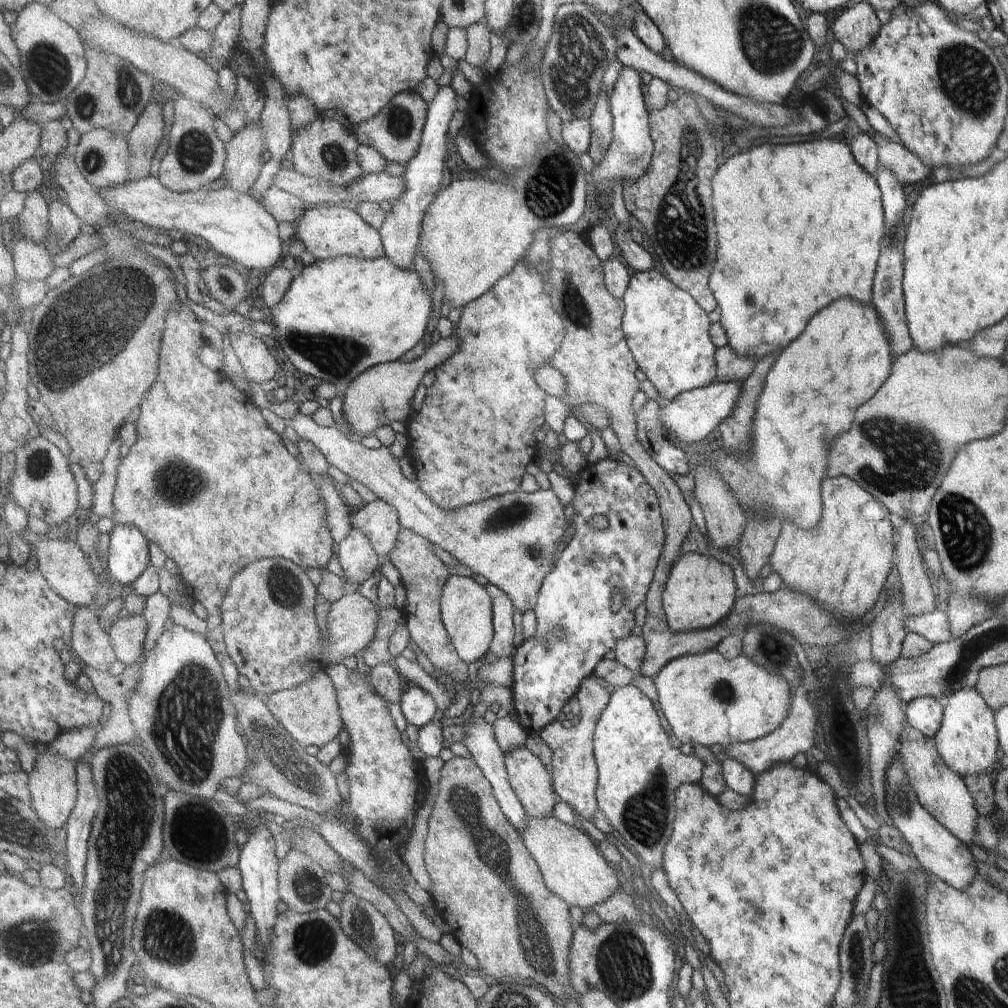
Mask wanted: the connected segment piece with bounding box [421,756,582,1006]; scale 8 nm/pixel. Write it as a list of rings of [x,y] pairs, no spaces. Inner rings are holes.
[[[454,757],[445,763],[441,771],[440,793],[436,798],[435,806],[427,819],[427,834],[423,843],[422,858],[426,865],[428,876],[431,880],[431,889],[433,904],[438,909],[442,919],[451,927],[451,934],[468,950],[470,950],[478,959],[479,969],[482,973],[494,976],[499,982],[504,976],[519,976],[519,978],[531,978],[535,982],[542,984],[549,992],[567,1002],[573,998],[579,1006],[582,1002],[582,993],[575,990],[572,983],[572,948],[576,933],[576,924],[571,912],[569,912],[569,904],[559,895],[546,885],[546,879],[538,862],[534,859],[534,855],[526,847],[526,843],[522,839],[520,832],[511,824],[507,815],[503,812],[502,806],[496,797],[494,787],[487,780],[486,774],[481,770],[478,762],[473,758],[466,759],[463,757]]]

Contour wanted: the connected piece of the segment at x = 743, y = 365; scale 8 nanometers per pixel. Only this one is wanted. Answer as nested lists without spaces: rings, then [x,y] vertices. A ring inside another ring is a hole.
[[[729,345],[718,348],[714,354],[716,362],[715,383],[730,383],[744,381],[753,370],[755,359],[737,356]]]

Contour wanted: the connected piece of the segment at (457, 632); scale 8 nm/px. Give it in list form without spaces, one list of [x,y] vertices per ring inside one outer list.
[[[451,575],[442,594],[442,619],[458,650],[467,663],[484,660],[494,641],[494,598],[485,586],[477,584],[472,577]]]

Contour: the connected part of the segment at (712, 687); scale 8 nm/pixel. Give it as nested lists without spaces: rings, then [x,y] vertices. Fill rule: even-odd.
[[[715,649],[687,655],[671,661],[654,681],[659,702],[672,732],[681,743],[690,742],[704,747],[746,743],[772,733],[786,717],[792,697],[788,684],[779,675],[772,675],[743,654],[727,659]]]

